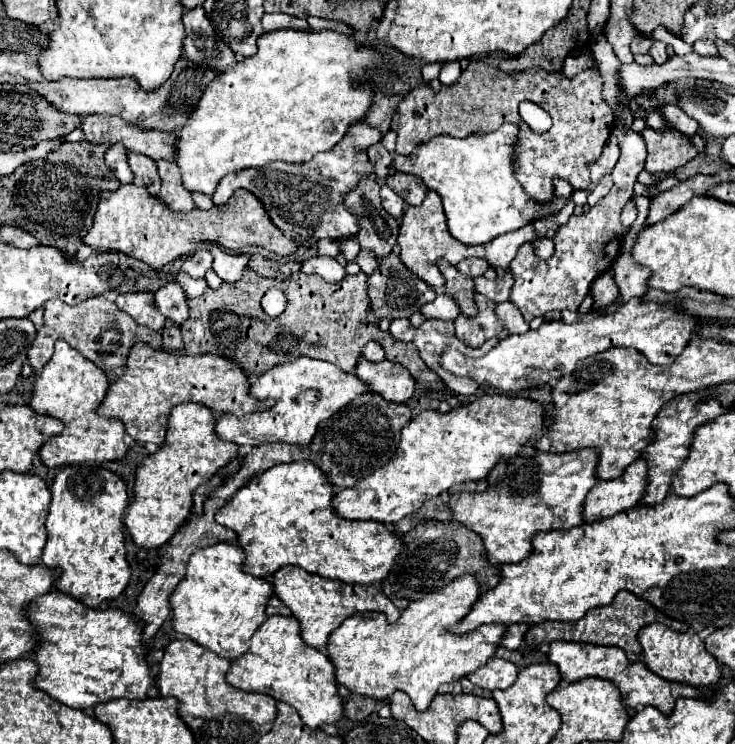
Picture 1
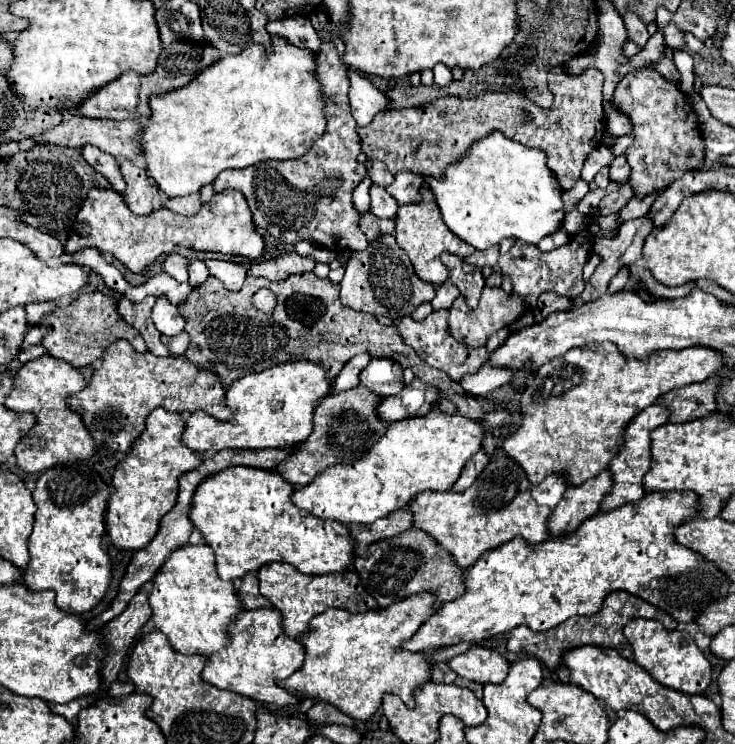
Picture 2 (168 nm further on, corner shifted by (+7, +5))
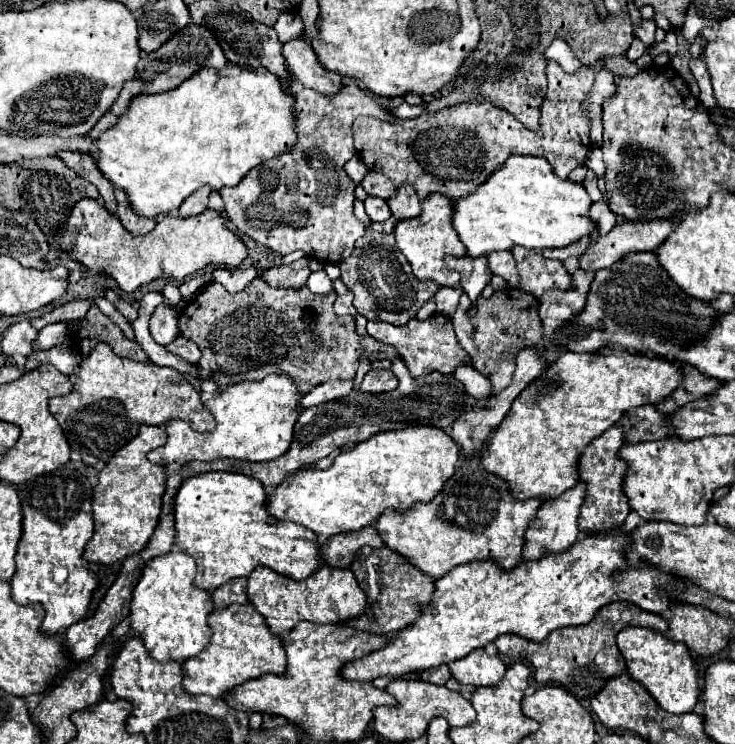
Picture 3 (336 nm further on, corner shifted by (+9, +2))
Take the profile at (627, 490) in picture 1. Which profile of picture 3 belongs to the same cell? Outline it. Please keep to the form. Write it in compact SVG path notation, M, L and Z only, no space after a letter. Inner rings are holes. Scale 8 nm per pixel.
M583 481L577 483L575 487L571 487L569 491L565 491L563 495L559 495L557 499L545 499L537 511L537 517L533 519L533 523L529 525L527 533L525 533L525 547L523 547L523 559L539 559L547 553L561 553L565 549L569 549L579 535L579 509L583 505L585 499L585 485Z

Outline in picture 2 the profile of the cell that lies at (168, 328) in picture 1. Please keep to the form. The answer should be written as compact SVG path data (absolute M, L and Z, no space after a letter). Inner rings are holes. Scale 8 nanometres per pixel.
M181 332L181 334L177 334L175 338L167 338L167 336L163 336L161 340L163 340L163 344L171 350L173 356L183 356L185 350L187 350L187 346L189 346L189 342L191 342L187 332Z

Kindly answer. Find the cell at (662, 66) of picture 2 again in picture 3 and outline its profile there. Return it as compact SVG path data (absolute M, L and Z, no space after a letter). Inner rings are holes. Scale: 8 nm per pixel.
M621 55L621 57L609 57L607 63L605 63L605 67L609 71L613 69L613 73L617 73L617 75L637 75L639 73L637 63L629 61L625 55Z

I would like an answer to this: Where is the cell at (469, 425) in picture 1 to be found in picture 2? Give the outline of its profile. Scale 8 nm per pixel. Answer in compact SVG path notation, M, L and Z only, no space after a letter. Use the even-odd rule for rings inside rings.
M495 408L485 414L483 422L469 422L469 418L461 414L449 416L441 410L431 410L431 414L407 418L403 422L391 422L387 432L365 456L353 464L329 466L323 474L315 476L309 486L295 488L291 500L301 510L323 520L371 524L399 508L407 508L407 502L423 490L449 490L457 482L465 462L481 450L485 430L501 428L509 424L509 420L511 414L507 410Z

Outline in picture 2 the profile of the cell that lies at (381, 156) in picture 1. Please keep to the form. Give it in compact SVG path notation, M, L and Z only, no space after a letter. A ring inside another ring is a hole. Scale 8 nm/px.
M371 162L371 166L367 168L367 174L369 174L371 182L381 188L387 188L393 182L393 174L387 170L387 166L383 162Z

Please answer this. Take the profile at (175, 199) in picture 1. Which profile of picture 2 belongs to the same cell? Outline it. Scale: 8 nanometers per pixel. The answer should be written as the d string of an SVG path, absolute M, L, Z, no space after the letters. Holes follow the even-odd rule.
M189 194L189 196L181 196L181 198L163 198L165 208L183 214L183 216L195 216L201 208L201 198L199 194Z

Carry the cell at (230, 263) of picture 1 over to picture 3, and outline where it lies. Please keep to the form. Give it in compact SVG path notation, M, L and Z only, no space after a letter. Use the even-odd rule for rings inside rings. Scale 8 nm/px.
M249 267L249 269L215 269L213 273L213 281L221 283L229 293L239 293L241 289L245 289L255 277L257 277L257 269Z

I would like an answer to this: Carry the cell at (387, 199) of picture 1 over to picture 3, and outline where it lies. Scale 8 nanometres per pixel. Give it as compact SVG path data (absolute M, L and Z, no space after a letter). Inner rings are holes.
M367 197L365 199L365 211L371 217L371 221L387 221L391 217L387 201L381 201L379 197Z

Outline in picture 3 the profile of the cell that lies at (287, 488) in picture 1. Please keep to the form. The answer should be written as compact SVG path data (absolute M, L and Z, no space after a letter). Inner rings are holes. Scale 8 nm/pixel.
M209 471L189 477L175 497L175 529L175 543L195 557L197 585L205 591L215 591L231 579L247 577L259 565L293 579L305 579L323 565L317 535L291 521L279 523L267 511L265 487L243 473Z

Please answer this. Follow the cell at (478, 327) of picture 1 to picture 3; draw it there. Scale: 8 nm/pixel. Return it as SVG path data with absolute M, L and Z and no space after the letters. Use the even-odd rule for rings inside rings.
M509 287L509 291L507 289L495 291L489 299L479 297L475 303L477 307L475 315L469 315L471 307L473 303L463 293L451 321L457 333L457 341L473 359L473 367L491 379L493 395L497 395L511 383L511 375L515 369L515 355L519 349L535 345L539 351L543 351L543 327L539 321L539 301L521 289Z

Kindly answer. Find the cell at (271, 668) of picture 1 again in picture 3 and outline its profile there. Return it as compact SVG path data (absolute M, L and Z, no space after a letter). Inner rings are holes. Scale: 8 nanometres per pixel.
M229 605L219 609L209 617L209 625L213 629L211 643L197 657L191 657L183 663L185 679L183 687L191 695L211 695L215 699L223 699L231 689L243 685L249 679L261 677L265 673L285 673L287 655L283 643L277 635L273 635L253 605Z

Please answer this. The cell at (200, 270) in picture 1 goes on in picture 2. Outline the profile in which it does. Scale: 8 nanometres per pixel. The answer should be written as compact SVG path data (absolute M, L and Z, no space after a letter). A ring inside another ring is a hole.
M171 254L165 258L165 264L163 264L165 272L169 276L173 276L177 282L187 282L187 260L179 254Z

